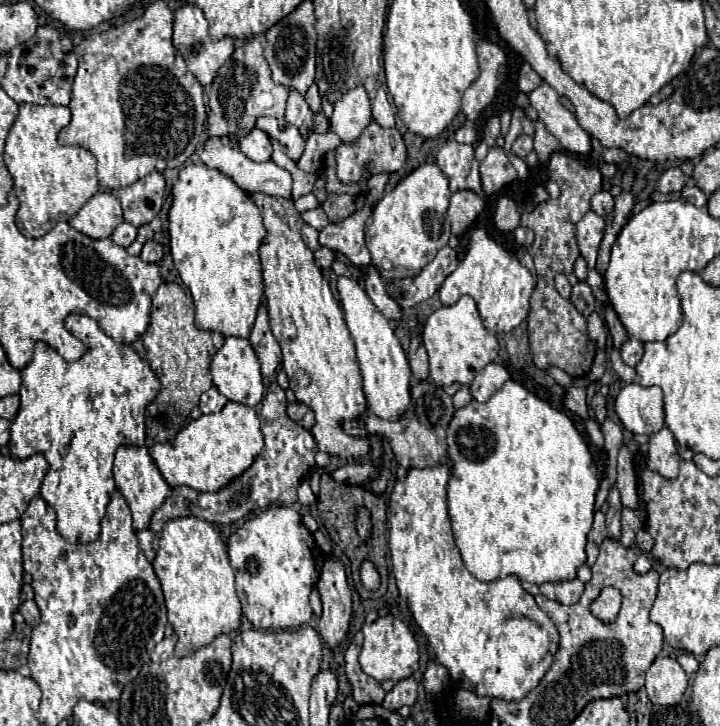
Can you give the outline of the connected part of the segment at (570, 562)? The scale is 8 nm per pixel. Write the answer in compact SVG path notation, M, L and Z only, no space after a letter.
M507 380L503 388L497 394L493 394L487 402L471 400L467 406L455 410L447 428L447 454L451 460L451 478L447 486L447 496L449 496L449 516L453 524L453 536L467 570L477 580L491 582L503 576L517 576L519 580L543 584L543 582L555 582L555 580L573 580L577 576L577 568L585 562L585 544L593 524L593 504L595 504L595 494L599 488L599 478L597 478L597 468L593 464L586 440L583 440L583 436L577 432L571 418L565 412L549 406L547 402L543 402L534 393L525 390L515 380Z

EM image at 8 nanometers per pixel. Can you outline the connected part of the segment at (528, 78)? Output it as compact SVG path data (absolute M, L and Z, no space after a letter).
M523 62L523 64L521 64L521 70L519 70L519 90L525 92L525 94L529 94L529 92L533 92L541 82L543 82L543 78L541 78L527 62Z

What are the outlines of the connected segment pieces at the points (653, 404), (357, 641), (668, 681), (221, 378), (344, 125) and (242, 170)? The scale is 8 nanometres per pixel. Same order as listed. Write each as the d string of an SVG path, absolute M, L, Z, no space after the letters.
M627 384L615 400L617 416L621 418L625 430L633 434L657 434L665 426L665 412L663 412L663 392L659 386L641 386L641 384Z
M357 632L355 638L351 640L351 644L345 652L345 672L347 672L349 684L353 690L353 698L357 704L381 704L385 698L385 690L381 688L381 684L375 678L367 676L357 662L363 640L362 632Z
M657 656L651 668L647 670L647 696L653 704L661 706L675 706L683 698L687 690L689 678L681 664L675 658Z
M233 336L225 338L225 344L221 346L221 350L211 360L211 378L213 378L213 384L217 386L217 390L227 400L247 404L251 408L259 406L259 402L263 400L265 386L263 386L259 360L257 360L249 340L245 340L245 338L233 338Z
M363 86L345 92L343 98L335 102L331 124L341 142L345 144L357 142L361 132L369 126L369 122L371 122L371 102Z
M207 138L207 142L199 150L199 158L209 168L217 168L223 174L227 174L229 178L233 178L235 184L241 186L245 192L263 192L263 194L269 194L269 196L291 199L293 180L287 170L279 168L273 160L267 160L267 162L249 160L239 148L233 148L225 138Z

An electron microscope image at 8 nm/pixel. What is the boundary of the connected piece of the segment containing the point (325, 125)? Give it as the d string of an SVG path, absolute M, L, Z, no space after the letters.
M323 112L313 113L313 132L324 134L329 128L330 122Z

